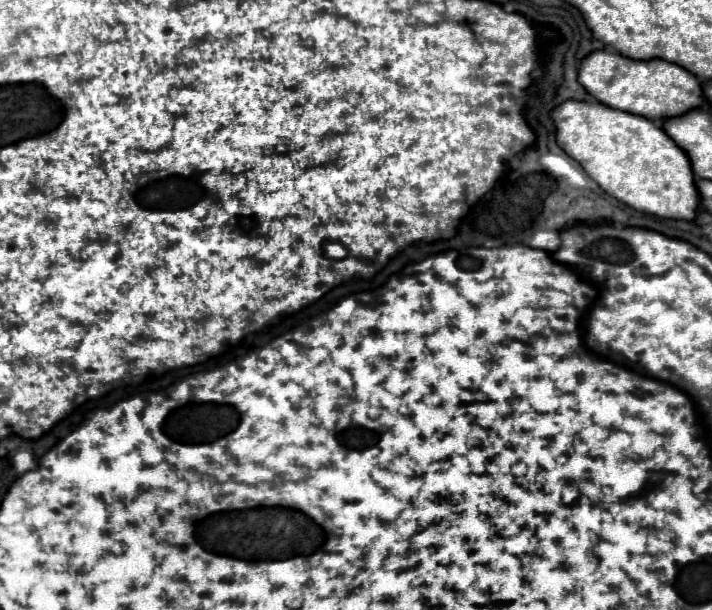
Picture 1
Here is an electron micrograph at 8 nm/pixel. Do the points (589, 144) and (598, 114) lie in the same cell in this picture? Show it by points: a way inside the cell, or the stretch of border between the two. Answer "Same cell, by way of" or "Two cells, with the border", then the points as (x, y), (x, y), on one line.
Same cell, by way of (593, 129)

